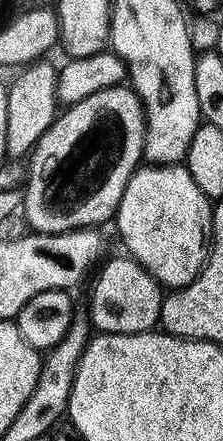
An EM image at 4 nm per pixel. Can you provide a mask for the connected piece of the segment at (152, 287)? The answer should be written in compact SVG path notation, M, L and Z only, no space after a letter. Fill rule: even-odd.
M129 255L114 256L106 265L101 265L102 273L94 284L94 293L90 296L90 316L88 320L99 333L119 332L120 334L140 334L141 332L152 332L159 327L162 319L162 301L164 289L143 264L131 258Z

